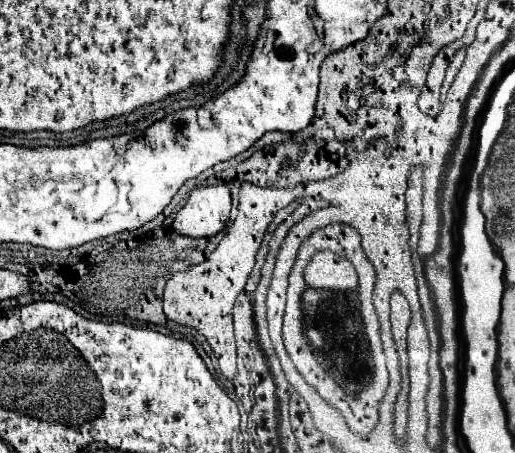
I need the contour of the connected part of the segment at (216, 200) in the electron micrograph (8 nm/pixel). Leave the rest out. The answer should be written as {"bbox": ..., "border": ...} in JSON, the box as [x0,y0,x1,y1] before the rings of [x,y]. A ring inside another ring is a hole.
{"bbox":[176,184,230,238],"border":[[[226,184],[192,190],[184,208],[176,214],[176,232],[192,238],[214,236],[230,218],[230,188]]]}

